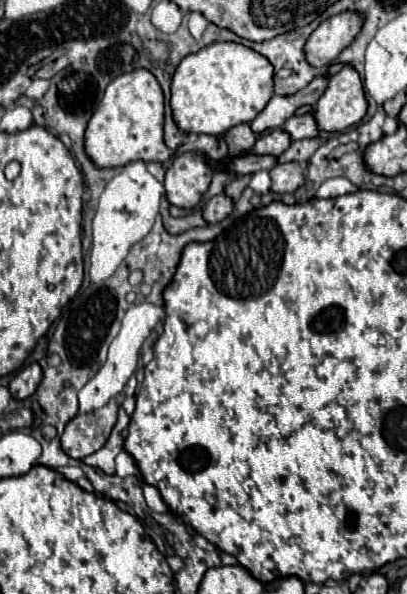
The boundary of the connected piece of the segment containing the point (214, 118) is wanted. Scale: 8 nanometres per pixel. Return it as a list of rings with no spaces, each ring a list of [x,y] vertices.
[[[212,43],[180,61],[170,85],[174,123],[184,133],[224,135],[228,129],[250,123],[274,93],[274,69],[264,55],[240,43]]]

